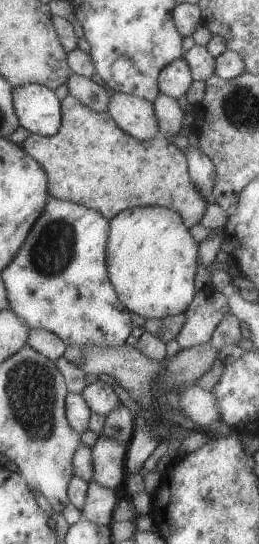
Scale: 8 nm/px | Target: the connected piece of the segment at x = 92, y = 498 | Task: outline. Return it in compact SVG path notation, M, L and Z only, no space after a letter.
M92 481L87 486L85 503L80 513L94 524L109 526L114 507L121 494Z

